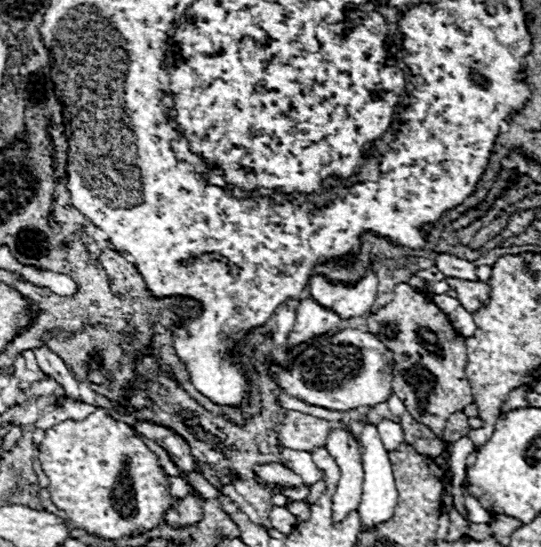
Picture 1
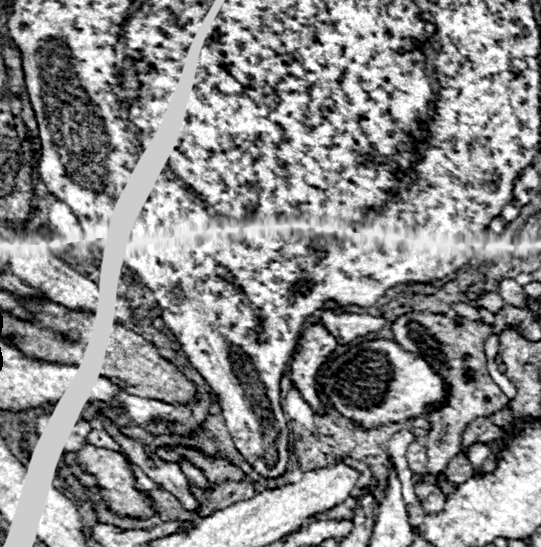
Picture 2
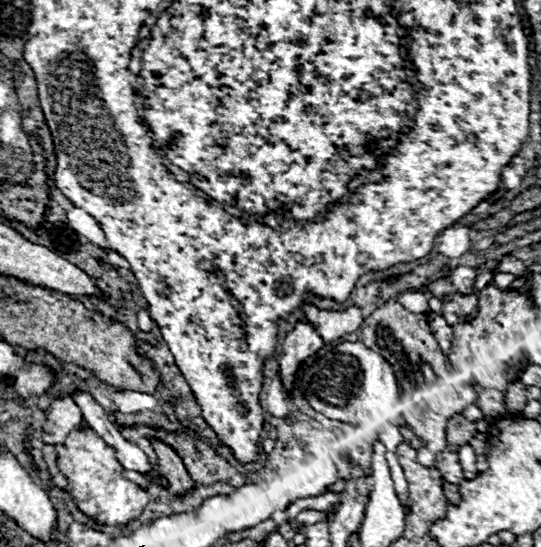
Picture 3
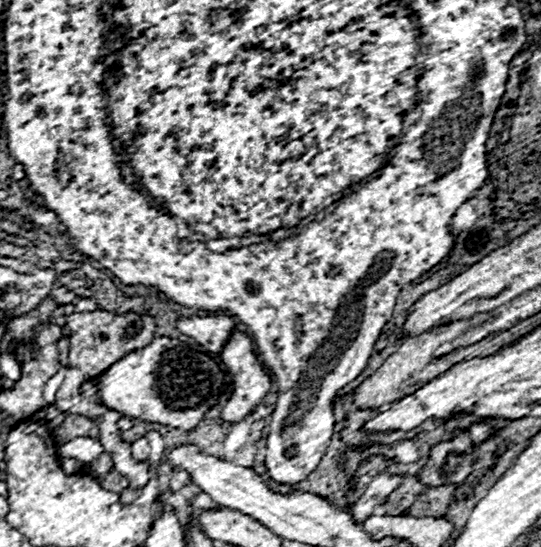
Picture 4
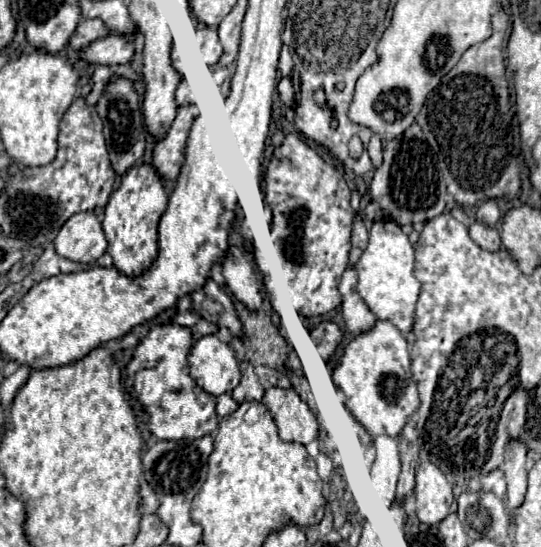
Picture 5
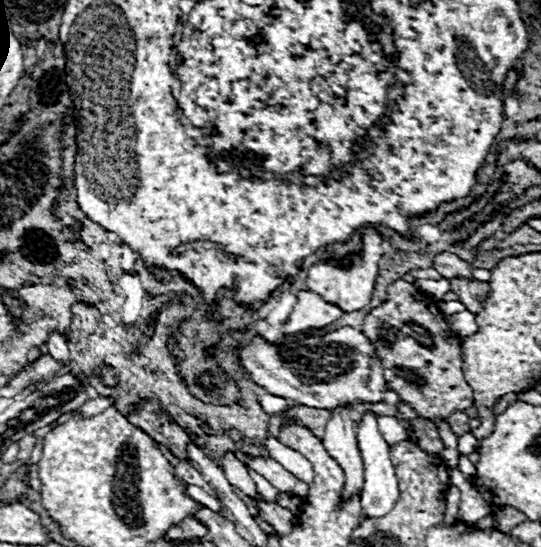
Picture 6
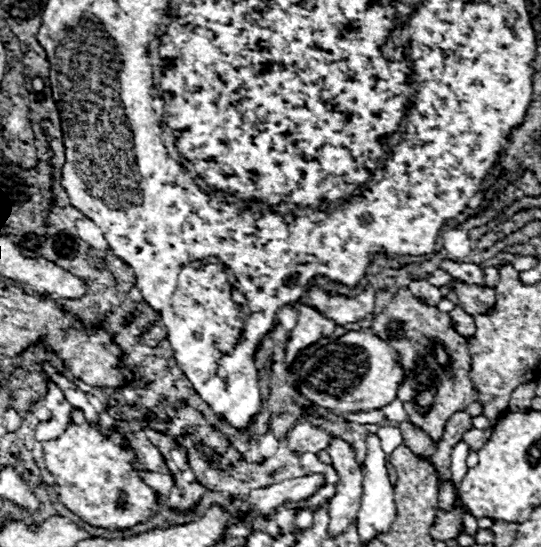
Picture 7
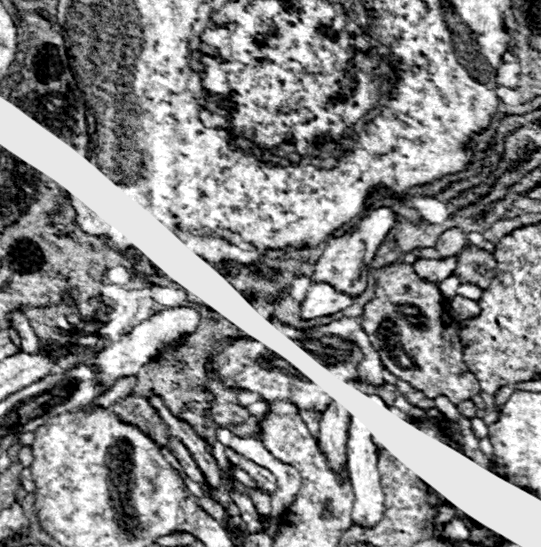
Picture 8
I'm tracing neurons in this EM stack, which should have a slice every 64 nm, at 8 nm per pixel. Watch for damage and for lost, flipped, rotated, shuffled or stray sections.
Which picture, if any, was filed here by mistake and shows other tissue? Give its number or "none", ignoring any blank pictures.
5

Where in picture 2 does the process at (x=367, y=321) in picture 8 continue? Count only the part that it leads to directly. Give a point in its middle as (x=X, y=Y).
(x=453, y=346)

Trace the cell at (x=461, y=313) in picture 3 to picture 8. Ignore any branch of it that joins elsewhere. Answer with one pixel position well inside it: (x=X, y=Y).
(x=474, y=267)

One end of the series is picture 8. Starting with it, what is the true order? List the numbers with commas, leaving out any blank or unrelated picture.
8, 6, 1, 7, 3, 2, 4

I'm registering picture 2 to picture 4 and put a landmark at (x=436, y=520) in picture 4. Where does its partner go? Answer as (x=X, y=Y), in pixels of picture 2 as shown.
(x=124, y=526)

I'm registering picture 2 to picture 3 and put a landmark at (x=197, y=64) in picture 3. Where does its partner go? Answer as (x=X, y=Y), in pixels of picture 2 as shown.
(x=205, y=55)

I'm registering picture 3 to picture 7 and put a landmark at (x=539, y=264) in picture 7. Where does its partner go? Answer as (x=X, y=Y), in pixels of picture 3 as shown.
(x=528, y=264)

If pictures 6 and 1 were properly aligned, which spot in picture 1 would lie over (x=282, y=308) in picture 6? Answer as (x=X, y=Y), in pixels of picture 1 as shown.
(x=289, y=310)

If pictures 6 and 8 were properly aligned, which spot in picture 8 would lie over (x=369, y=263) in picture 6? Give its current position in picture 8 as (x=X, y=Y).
(x=374, y=253)

